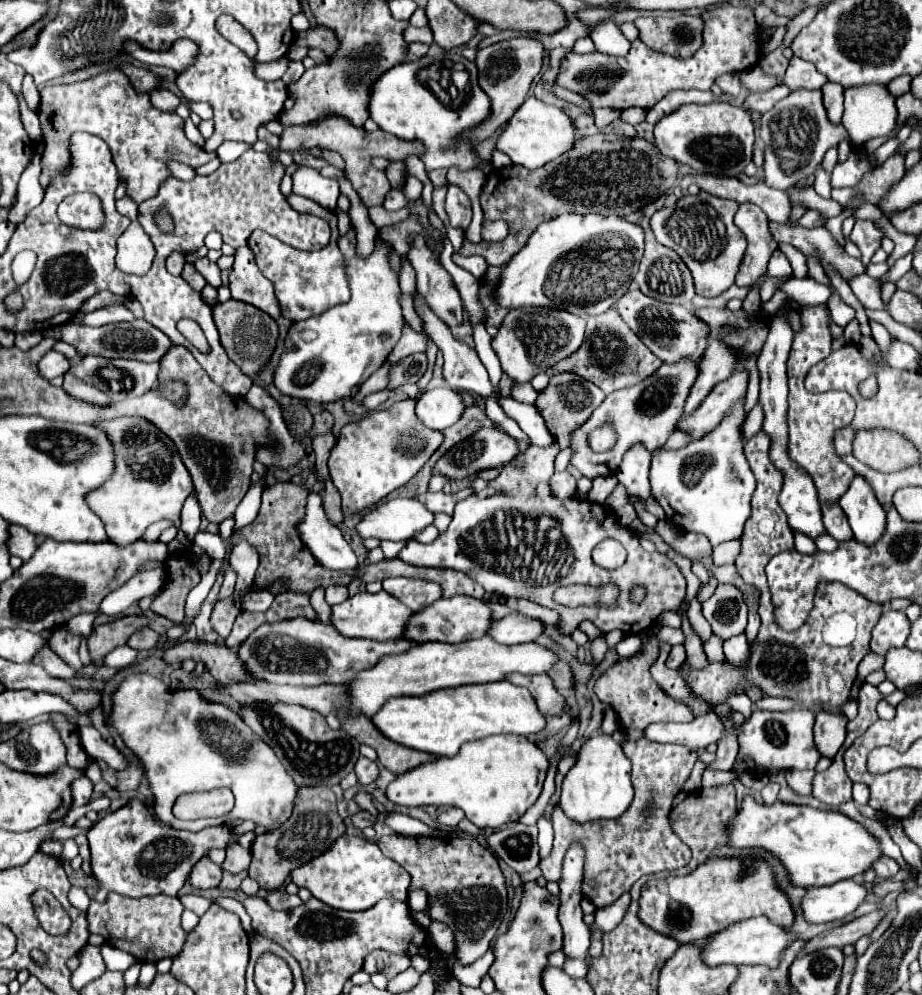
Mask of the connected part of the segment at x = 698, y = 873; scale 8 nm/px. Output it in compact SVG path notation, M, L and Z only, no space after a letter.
M761 856L751 858L709 858L687 876L651 880L641 890L639 920L651 930L671 936L679 944L695 944L731 922L767 916L773 924L789 928L793 910L789 898L775 888L773 874Z

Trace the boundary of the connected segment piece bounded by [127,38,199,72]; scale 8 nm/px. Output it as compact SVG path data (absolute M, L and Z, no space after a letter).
M181 38L165 52L151 52L151 50L145 50L145 48L137 46L135 42L129 41L127 52L131 54L131 58L139 60L145 66L167 66L167 68L173 68L175 72L183 72L189 66L193 66L199 48L193 40Z

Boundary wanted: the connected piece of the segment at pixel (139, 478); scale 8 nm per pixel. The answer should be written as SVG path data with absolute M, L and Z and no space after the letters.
M119 416L95 422L93 426L107 434L115 452L115 472L111 474L111 480L87 494L89 508L105 524L107 540L123 548L125 544L139 540L145 528L161 518L169 518L177 524L181 506L191 494L193 484L191 474L169 436L139 416Z

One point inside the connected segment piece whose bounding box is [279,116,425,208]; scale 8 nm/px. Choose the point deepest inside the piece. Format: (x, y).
(357, 147)

